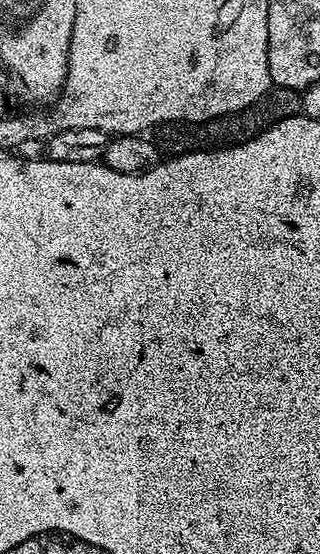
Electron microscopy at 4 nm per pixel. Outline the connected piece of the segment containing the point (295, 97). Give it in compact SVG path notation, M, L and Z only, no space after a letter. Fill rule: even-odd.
M280 87L278 88L277 94L279 96L275 96L275 93L268 93L253 105L249 105L240 111L235 111L231 115L222 115L216 119L208 119L205 124L205 129L200 124L185 122L164 126L162 128L163 139L169 146L175 147L171 149L177 155L184 155L187 151L202 151L208 144L212 148L234 147L236 143L244 143L253 137L257 137L262 131L269 130L280 119L288 119L289 117L300 114L300 92L290 91L287 87Z

